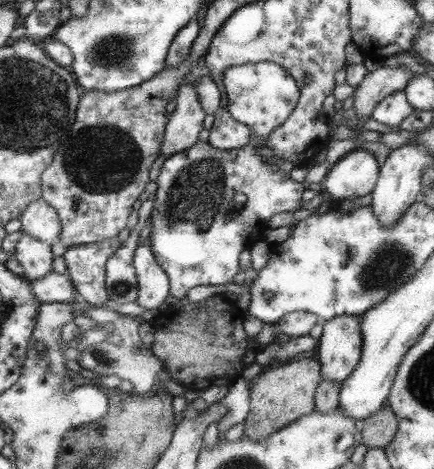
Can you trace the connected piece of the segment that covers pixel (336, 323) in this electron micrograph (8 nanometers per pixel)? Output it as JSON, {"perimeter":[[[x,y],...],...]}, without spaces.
{"perimeter":[[[360,315],[336,316],[322,322],[317,347],[320,376],[329,382],[343,383],[360,363]]]}

